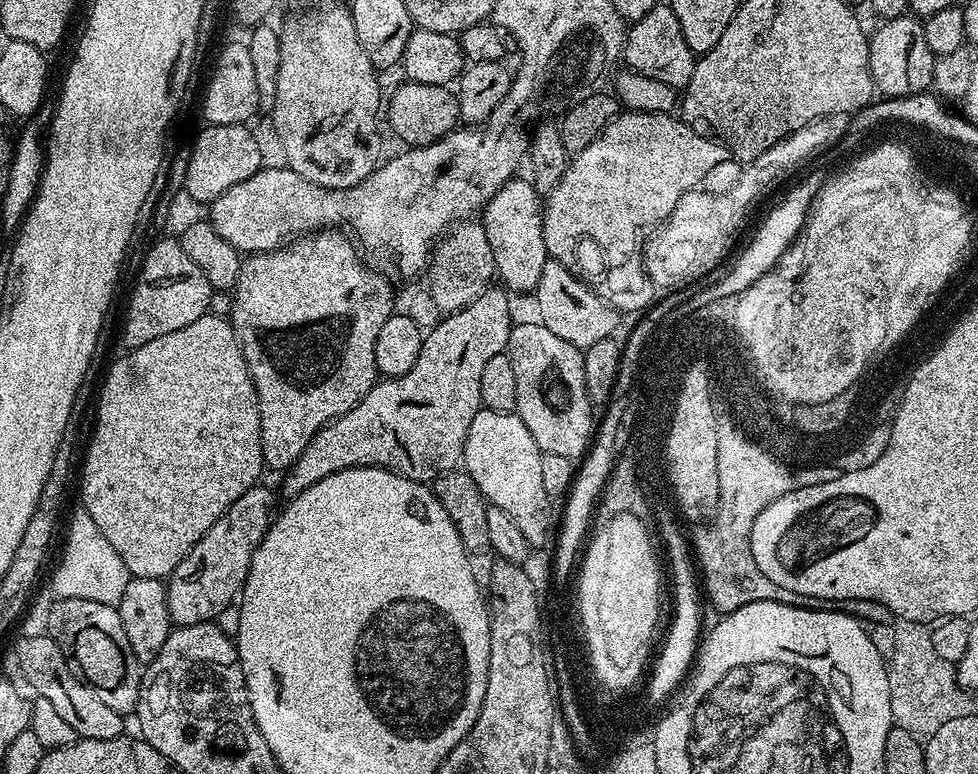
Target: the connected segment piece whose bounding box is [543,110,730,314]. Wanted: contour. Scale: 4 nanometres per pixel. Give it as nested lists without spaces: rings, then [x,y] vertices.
[[[621,111],[604,127],[602,134],[598,134],[598,138],[594,138],[594,142],[590,142],[590,146],[586,146],[586,150],[582,150],[577,156],[571,157],[566,174],[562,174],[562,182],[558,182],[558,186],[554,186],[554,190],[547,193],[546,203],[543,205],[543,219],[545,246],[549,257],[558,262],[562,262],[562,266],[566,266],[566,270],[570,274],[574,274],[578,277],[579,280],[588,288],[592,289],[597,296],[601,296],[607,304],[612,305],[621,313],[643,313],[645,310],[653,307],[654,301],[658,296],[658,289],[652,285],[652,279],[648,277],[644,269],[644,241],[647,240],[665,220],[670,218],[670,214],[674,210],[674,206],[678,206],[678,198],[682,198],[682,194],[699,189],[701,185],[703,185],[700,183],[702,183],[719,164],[724,164],[727,160],[730,160],[730,153],[720,141],[713,140],[710,136],[698,134],[689,124],[685,124],[683,119],[677,118],[675,115],[667,112]]]

